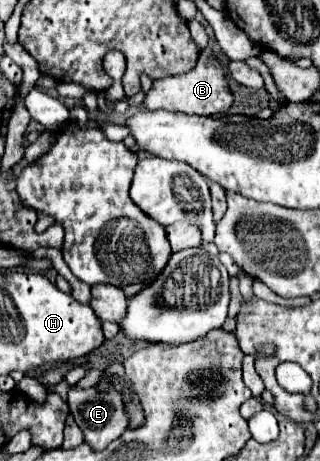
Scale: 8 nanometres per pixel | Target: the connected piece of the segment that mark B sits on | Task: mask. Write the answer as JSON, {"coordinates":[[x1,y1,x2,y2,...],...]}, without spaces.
{"coordinates":[[206,47,202,51,202,57,198,59,196,67,188,73,180,75,170,75,164,79,156,79,152,83,152,89,144,97,144,107,150,111,156,109,166,109,166,111,180,111,180,113,190,113,190,115,224,115,230,105,234,103,230,85,226,81,226,73,222,69,222,63,216,59,214,51]]}

